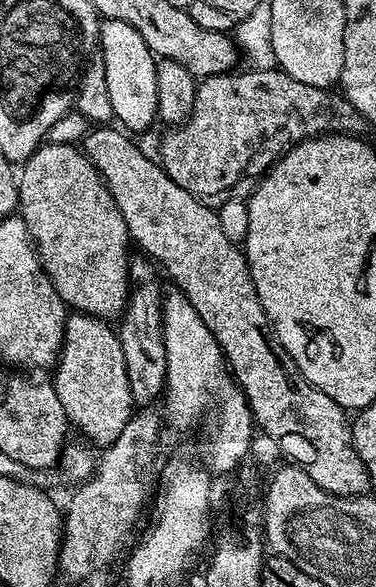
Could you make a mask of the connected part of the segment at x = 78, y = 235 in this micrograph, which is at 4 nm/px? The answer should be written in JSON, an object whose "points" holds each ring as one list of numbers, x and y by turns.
{"points":[[43,142,34,156,21,164,17,181,20,218,26,222,42,268,63,303,67,308,84,315,94,315,107,321,117,320,126,309,126,300,130,298,132,240,124,217,120,217,120,209,116,209,112,193,106,188,106,182,85,151,73,143]]}

